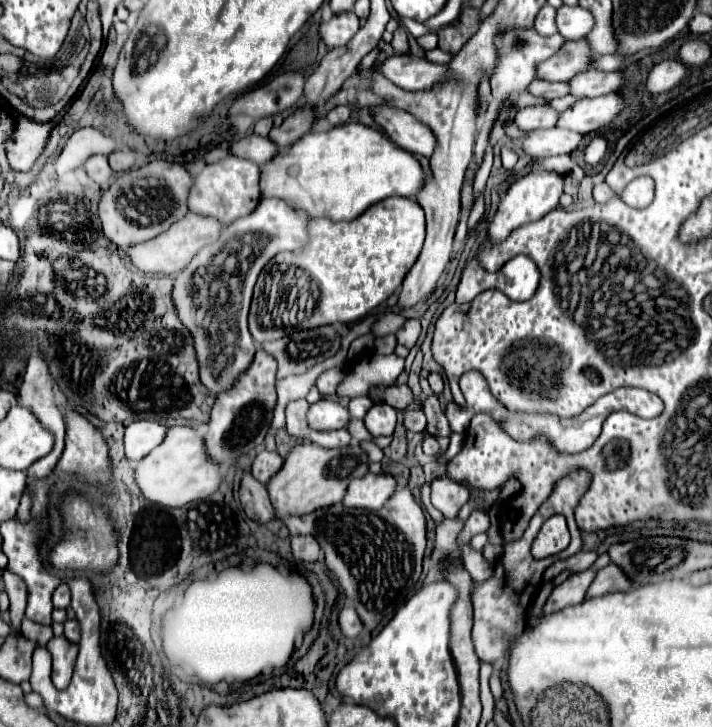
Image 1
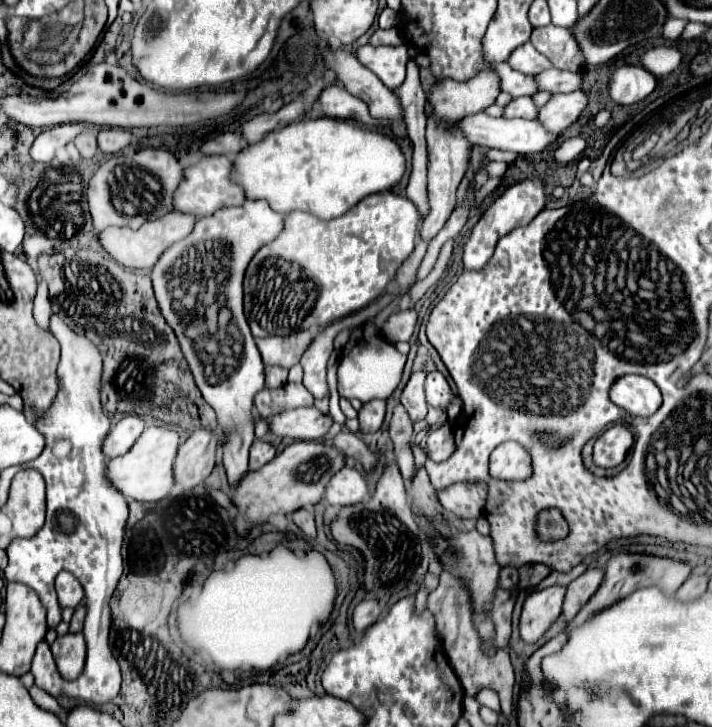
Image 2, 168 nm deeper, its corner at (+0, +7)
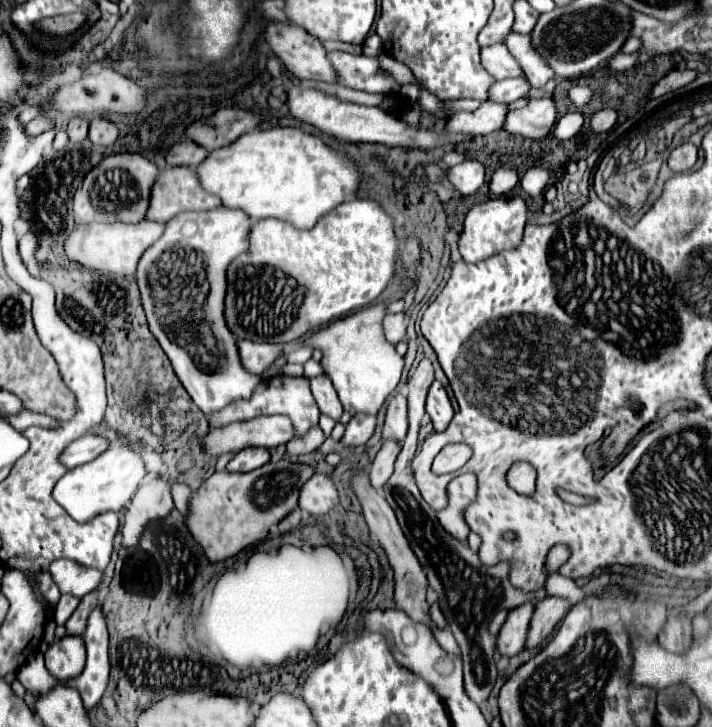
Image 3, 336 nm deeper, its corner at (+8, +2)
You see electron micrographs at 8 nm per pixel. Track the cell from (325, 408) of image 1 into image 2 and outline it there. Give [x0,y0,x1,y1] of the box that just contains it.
[270,405,332,439]

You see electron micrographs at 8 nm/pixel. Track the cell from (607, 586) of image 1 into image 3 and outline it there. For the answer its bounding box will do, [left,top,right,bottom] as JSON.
[526,596,570,650]

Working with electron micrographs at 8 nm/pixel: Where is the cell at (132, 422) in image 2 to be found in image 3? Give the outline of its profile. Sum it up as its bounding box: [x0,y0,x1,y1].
[58,434,110,470]

